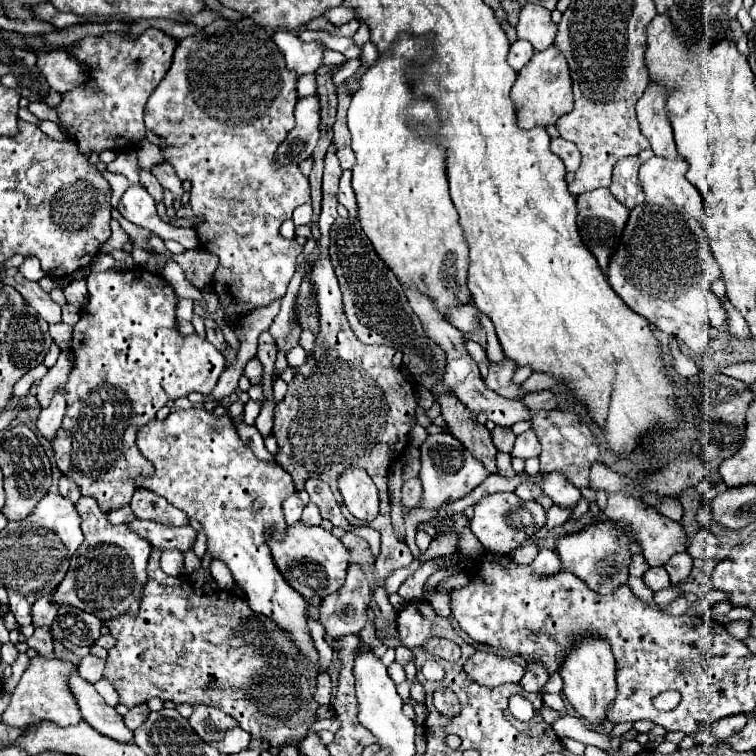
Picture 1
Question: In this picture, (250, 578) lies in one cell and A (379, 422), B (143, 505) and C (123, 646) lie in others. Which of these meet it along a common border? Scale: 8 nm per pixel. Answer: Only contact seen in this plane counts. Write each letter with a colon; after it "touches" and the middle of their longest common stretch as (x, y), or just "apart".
A: touches (288, 473)
B: touches (165, 500)
C: touches (283, 630)

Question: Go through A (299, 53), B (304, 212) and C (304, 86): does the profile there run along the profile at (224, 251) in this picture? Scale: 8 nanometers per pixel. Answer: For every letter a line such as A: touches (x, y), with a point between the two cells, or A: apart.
A: touches (283, 57)
B: touches (297, 207)
C: touches (295, 87)

